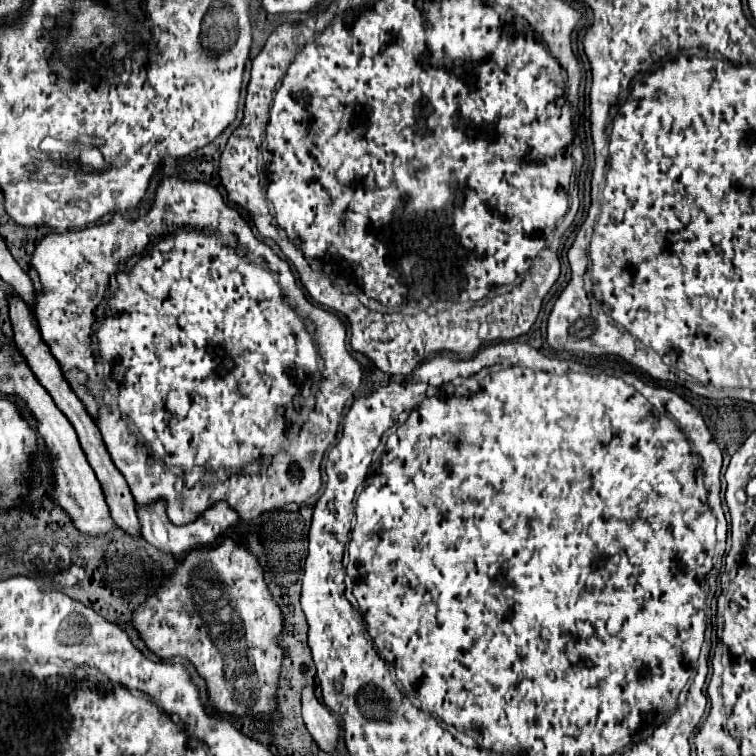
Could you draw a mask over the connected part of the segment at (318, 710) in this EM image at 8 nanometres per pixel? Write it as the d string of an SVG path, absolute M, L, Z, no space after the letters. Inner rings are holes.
M311 687L303 689L303 719L323 751L333 751L339 735L339 721L325 705L321 705Z

